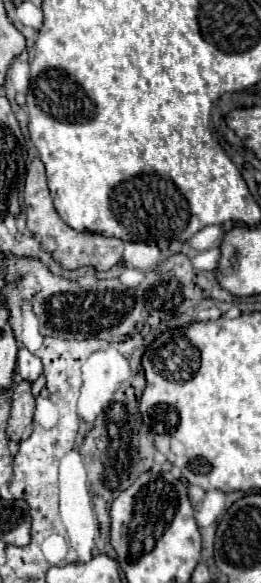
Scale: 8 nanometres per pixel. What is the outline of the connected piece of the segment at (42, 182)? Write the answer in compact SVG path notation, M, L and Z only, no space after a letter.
M40 158L32 160L28 166L26 174L26 186L24 186L24 202L26 202L26 216L28 216L28 230L40 238L40 244L46 248L48 254L66 270L76 270L82 266L92 266L94 270L106 272L112 266L122 262L124 254L124 242L118 238L106 238L100 234L90 234L90 232L78 232L70 228L54 210L50 190L46 184L46 174L44 174L44 164Z

